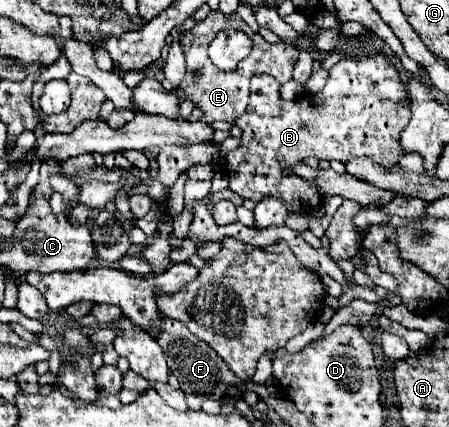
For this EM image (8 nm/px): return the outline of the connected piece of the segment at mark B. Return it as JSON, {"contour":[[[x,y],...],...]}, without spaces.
{"contour":[[[368,55],[358,59],[344,59],[330,69],[330,79],[326,87],[318,93],[304,93],[292,101],[284,101],[280,97],[280,83],[270,75],[254,75],[250,87],[250,105],[248,111],[236,119],[236,125],[242,129],[240,145],[228,151],[222,167],[228,173],[230,189],[238,193],[242,199],[250,199],[260,203],[266,197],[278,197],[288,213],[310,215],[316,207],[322,205],[322,197],[314,185],[308,185],[306,179],[294,173],[294,167],[302,163],[306,157],[316,159],[338,159],[348,163],[354,157],[368,157],[382,165],[384,169],[392,169],[402,157],[400,133],[410,123],[410,97],[406,85],[400,79],[396,67],[384,57]]]}

